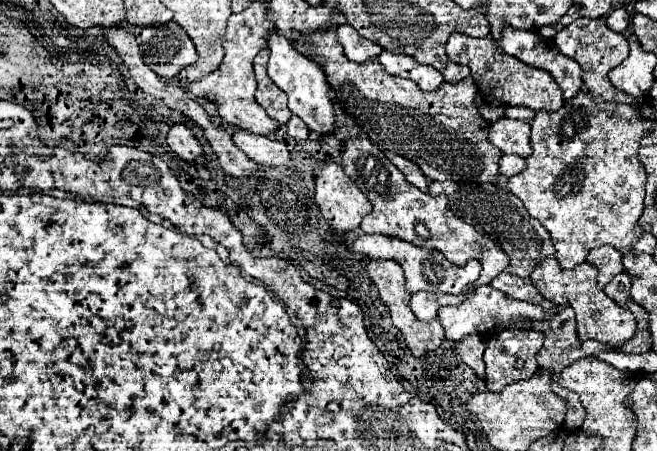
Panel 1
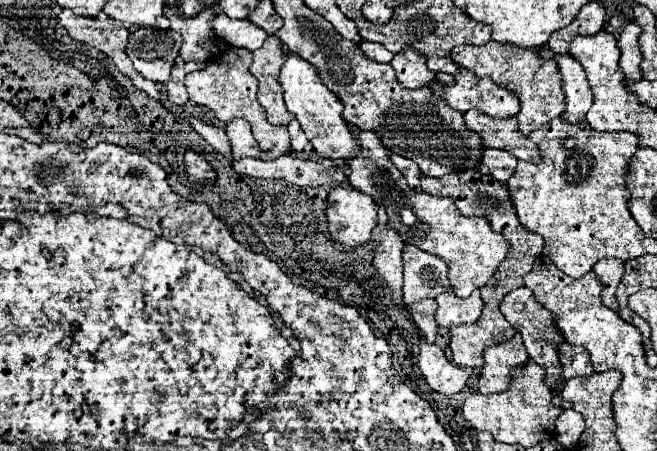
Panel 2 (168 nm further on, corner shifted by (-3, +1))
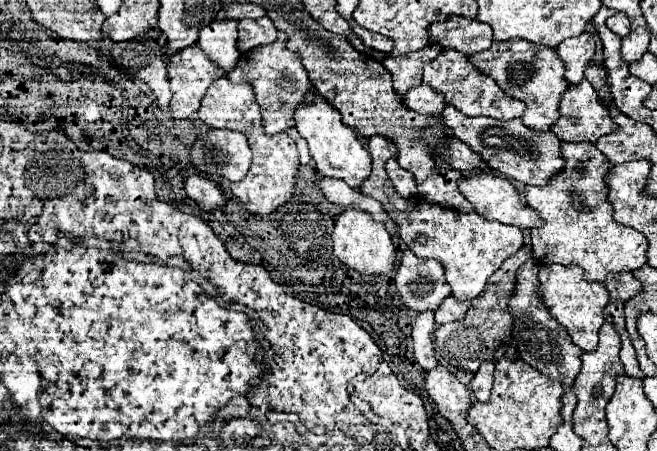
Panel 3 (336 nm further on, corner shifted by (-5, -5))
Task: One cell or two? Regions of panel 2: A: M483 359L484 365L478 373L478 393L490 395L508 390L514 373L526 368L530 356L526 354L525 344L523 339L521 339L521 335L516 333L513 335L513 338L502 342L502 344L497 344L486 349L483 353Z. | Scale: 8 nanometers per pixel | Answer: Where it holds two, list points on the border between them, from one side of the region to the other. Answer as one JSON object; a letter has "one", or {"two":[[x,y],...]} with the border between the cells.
{"A":"one"}

